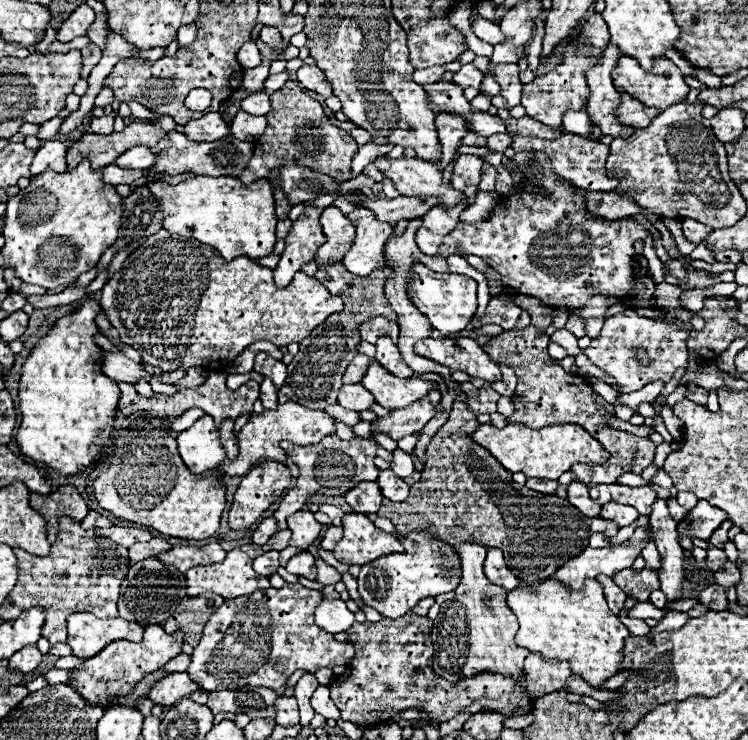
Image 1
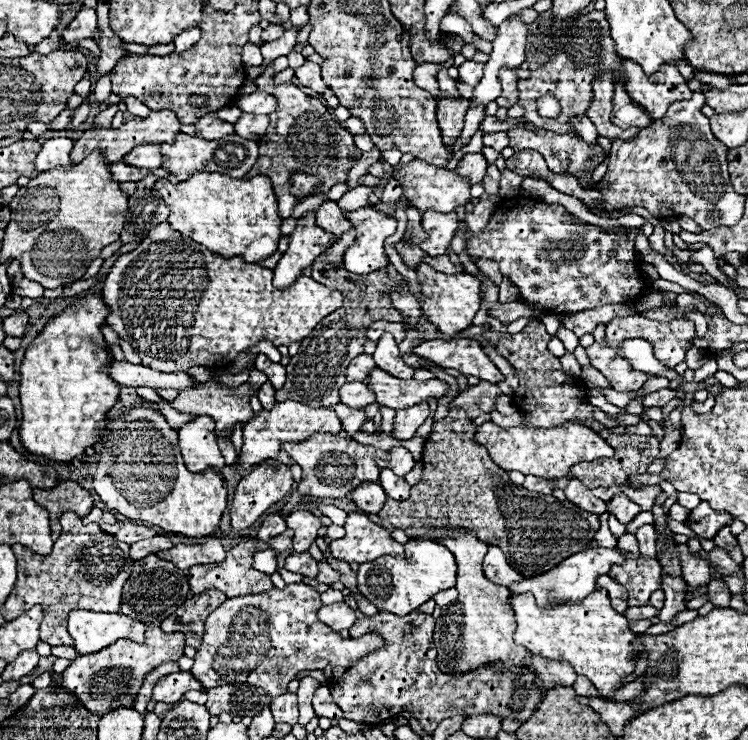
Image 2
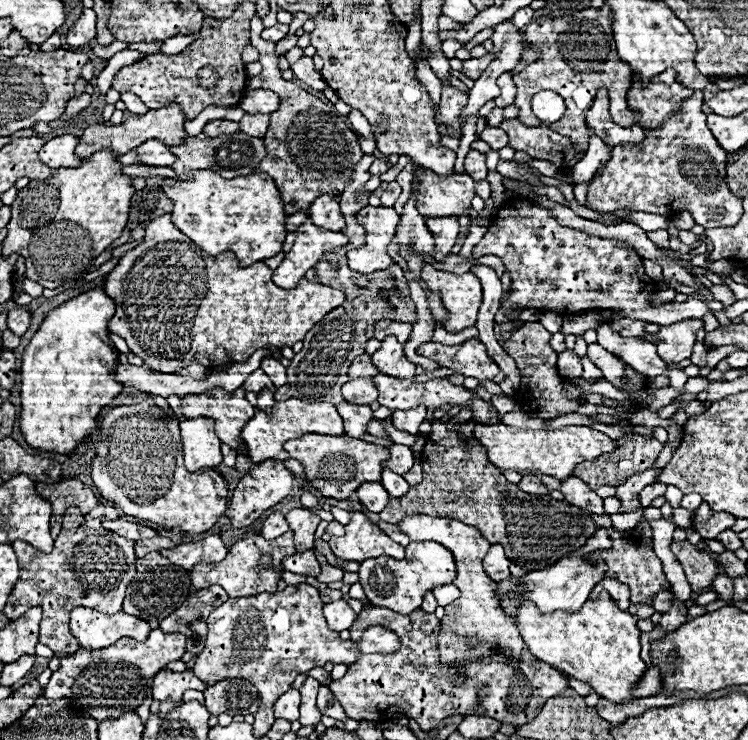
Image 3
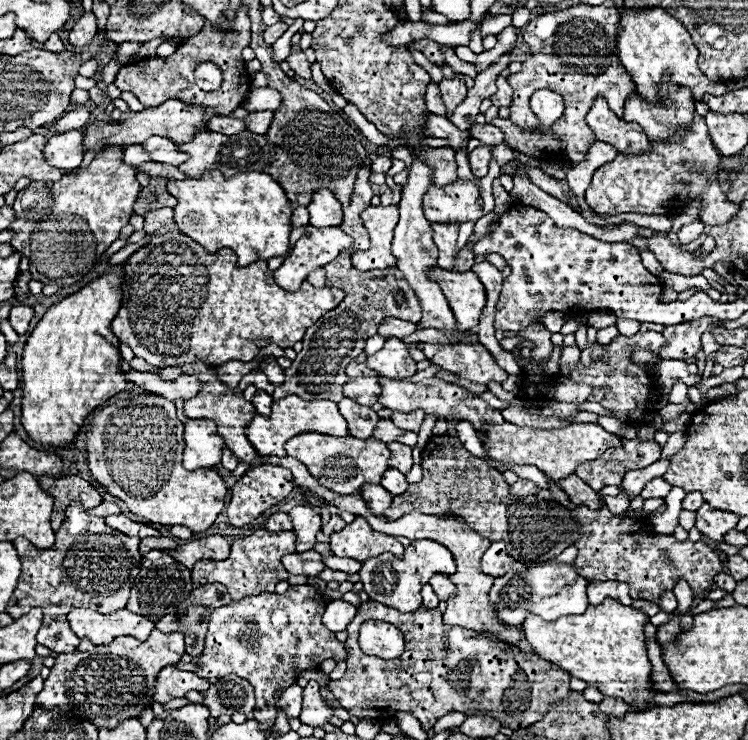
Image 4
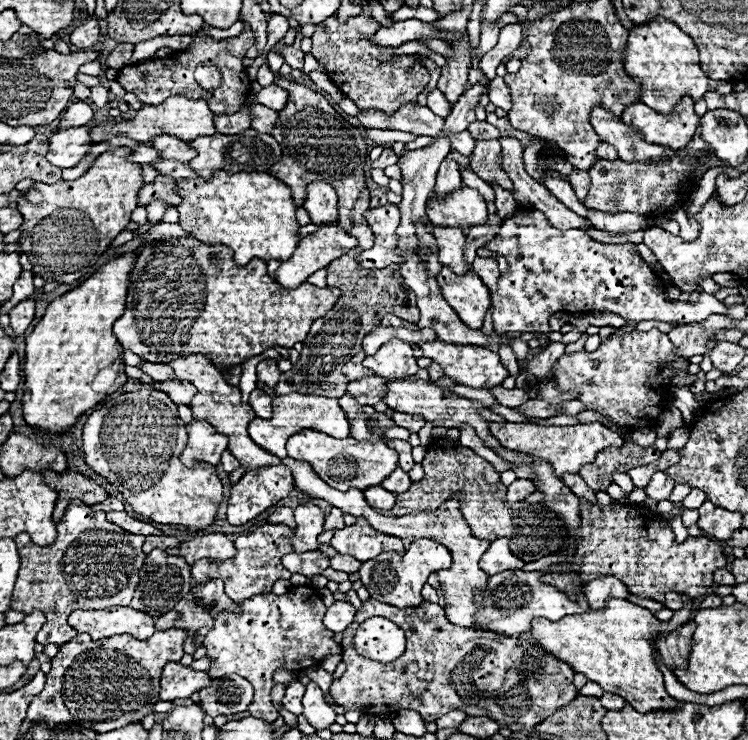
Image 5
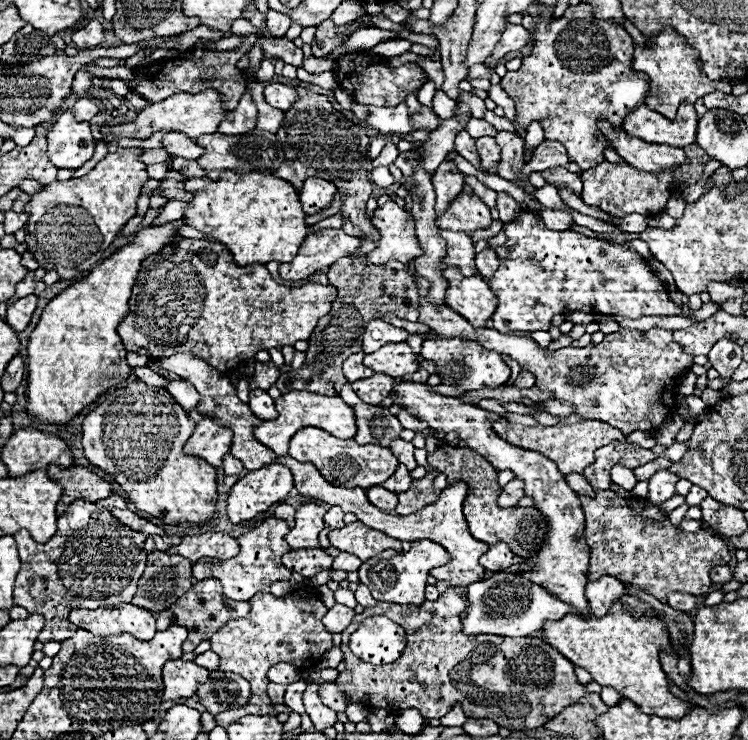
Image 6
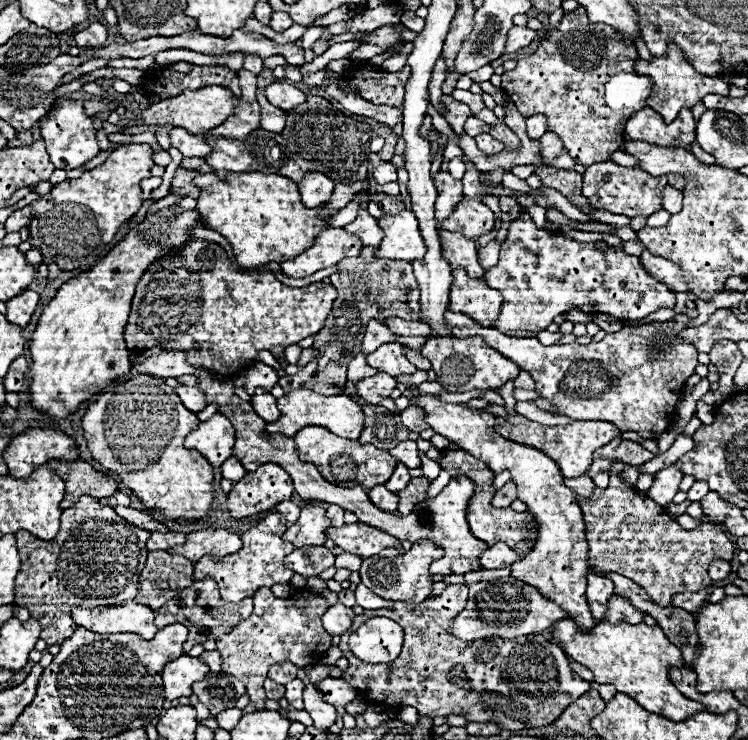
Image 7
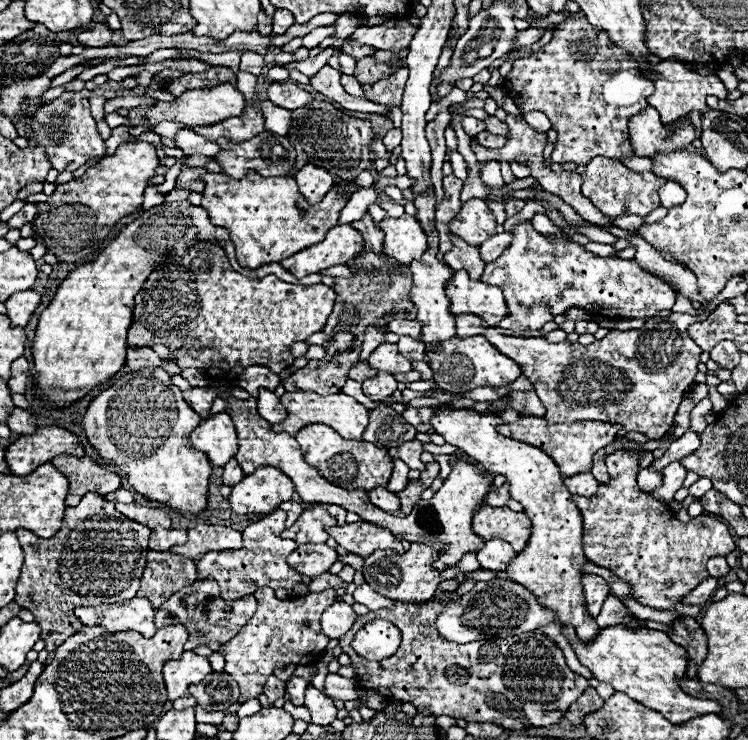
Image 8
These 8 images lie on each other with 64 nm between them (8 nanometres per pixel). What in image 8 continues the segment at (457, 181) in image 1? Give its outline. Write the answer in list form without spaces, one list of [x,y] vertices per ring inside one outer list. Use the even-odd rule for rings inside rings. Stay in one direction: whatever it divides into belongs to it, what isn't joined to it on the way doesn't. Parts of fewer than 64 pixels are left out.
[[[480,132],[478,136],[478,144],[480,146],[484,146],[484,148],[490,148],[490,150],[494,150],[494,148],[502,148],[506,142],[508,142],[508,136],[494,136],[494,134],[490,134],[490,132]]]

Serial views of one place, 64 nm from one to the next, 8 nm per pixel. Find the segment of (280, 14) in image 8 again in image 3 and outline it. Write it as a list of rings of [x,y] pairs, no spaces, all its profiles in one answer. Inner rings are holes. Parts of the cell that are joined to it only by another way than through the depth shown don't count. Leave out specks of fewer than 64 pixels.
[[[276,24],[276,26],[272,26],[272,28],[266,28],[264,32],[262,32],[262,38],[264,40],[270,40],[270,42],[278,42],[278,40],[282,40],[284,36],[288,34],[288,24]]]

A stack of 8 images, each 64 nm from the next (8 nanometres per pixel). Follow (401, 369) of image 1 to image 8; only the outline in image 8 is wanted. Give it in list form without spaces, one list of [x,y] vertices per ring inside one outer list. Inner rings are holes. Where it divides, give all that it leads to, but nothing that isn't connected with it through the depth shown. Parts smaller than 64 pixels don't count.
[[[380,344],[368,358],[370,368],[380,370],[380,372],[390,372],[390,374],[398,374],[398,372],[410,372],[412,364],[410,360],[406,360],[396,344]]]

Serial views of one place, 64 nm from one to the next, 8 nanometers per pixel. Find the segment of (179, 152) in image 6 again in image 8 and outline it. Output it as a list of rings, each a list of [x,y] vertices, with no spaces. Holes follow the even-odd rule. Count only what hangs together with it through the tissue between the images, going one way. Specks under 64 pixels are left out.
[[[182,130],[182,132],[178,132],[178,136],[176,136],[176,146],[178,146],[180,150],[184,150],[186,156],[192,156],[192,154],[216,156],[218,152],[222,152],[222,148],[220,148],[216,142],[204,138],[202,134],[196,134],[196,132],[192,132],[192,130]]]

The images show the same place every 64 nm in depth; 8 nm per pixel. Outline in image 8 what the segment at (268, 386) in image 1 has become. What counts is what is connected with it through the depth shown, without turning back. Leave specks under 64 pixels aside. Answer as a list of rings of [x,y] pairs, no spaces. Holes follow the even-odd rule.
[[[264,388],[258,392],[258,412],[270,424],[282,424],[286,420],[286,408],[280,404],[280,398]]]

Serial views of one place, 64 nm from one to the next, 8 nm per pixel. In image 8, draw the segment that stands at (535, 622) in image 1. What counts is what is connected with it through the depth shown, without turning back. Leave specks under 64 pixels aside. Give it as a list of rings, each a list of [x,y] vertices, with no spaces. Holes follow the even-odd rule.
[[[622,624],[600,630],[596,640],[592,640],[590,644],[582,644],[574,628],[570,626],[562,626],[562,634],[568,638],[582,666],[586,666],[594,674],[594,678],[598,678],[600,682],[610,682],[616,692],[624,692],[646,708],[660,712],[672,724],[682,724],[708,712],[722,714],[722,706],[716,700],[694,698],[678,686],[688,668],[688,652],[682,646],[674,644],[668,634],[660,630],[634,632],[624,628]]]

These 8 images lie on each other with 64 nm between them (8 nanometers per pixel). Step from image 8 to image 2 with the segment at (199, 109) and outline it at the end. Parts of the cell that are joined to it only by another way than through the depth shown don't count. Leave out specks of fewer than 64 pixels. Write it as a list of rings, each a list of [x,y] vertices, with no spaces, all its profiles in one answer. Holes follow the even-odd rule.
[[[158,110],[158,112],[150,112],[146,118],[132,118],[126,124],[122,124],[118,130],[116,128],[92,128],[92,130],[86,130],[82,134],[82,138],[76,140],[70,158],[74,160],[74,164],[78,164],[88,154],[92,154],[94,150],[102,150],[104,156],[106,156],[106,162],[118,162],[134,146],[138,146],[138,144],[162,144],[162,142],[170,144],[170,142],[174,142],[178,132],[180,132],[178,116],[174,112],[170,112],[170,110]]]

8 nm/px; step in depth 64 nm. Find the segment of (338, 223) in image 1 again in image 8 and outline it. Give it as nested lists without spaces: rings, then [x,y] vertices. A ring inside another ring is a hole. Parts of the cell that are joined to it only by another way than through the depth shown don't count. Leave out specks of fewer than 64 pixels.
[[[306,164],[302,166],[296,174],[294,174],[300,192],[306,196],[306,200],[310,200],[310,204],[314,204],[316,200],[320,200],[322,196],[326,196],[326,192],[332,188],[334,178],[326,168],[314,166],[314,164]]]

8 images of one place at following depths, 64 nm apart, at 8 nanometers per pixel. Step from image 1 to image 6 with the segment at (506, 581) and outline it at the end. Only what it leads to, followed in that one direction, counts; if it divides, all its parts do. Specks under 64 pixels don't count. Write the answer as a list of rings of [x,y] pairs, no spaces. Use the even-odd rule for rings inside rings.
[[[504,542],[490,546],[490,550],[480,556],[480,564],[492,572],[500,572],[500,570],[506,570],[506,568],[510,568],[514,564],[522,564],[522,562],[524,560],[520,556],[516,556],[514,552],[510,552],[510,548]]]

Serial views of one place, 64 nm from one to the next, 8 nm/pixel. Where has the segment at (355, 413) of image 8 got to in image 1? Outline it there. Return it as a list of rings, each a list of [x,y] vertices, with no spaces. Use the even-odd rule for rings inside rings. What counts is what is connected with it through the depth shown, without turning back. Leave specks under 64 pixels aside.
[[[296,402],[280,404],[276,410],[264,410],[262,414],[250,416],[248,424],[238,434],[238,438],[240,438],[238,456],[234,460],[224,460],[224,464],[218,468],[218,472],[228,474],[228,476],[242,476],[252,466],[256,466],[256,462],[262,462],[262,460],[286,462],[288,456],[280,448],[282,440],[294,442],[296,446],[308,446],[308,444],[316,444],[318,440],[322,440],[322,436],[328,436],[334,432],[336,432],[336,420],[330,414],[326,414],[324,410],[310,410]]]

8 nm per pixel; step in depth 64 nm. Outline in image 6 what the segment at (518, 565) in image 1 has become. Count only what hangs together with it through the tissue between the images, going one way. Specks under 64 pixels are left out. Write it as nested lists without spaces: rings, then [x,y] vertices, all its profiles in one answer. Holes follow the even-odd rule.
[[[440,444],[436,452],[428,454],[428,462],[438,472],[444,472],[450,482],[466,480],[466,484],[470,484],[470,492],[468,492],[466,504],[464,504],[464,516],[470,524],[470,532],[478,540],[486,542],[488,546],[496,544],[498,540],[504,540],[510,546],[510,550],[522,558],[530,558],[530,556],[534,556],[534,552],[538,552],[538,548],[546,536],[544,518],[532,506],[530,508],[498,508],[496,498],[500,496],[502,488],[496,482],[498,472],[494,470],[494,466],[490,462],[482,460],[482,456],[478,456],[470,448],[458,448],[452,444]],[[426,474],[420,480],[412,480],[410,490],[400,492],[398,498],[400,502],[396,506],[396,514],[400,516],[408,516],[426,504],[432,504],[438,498],[438,492],[434,490],[434,476]],[[526,536],[532,536],[532,538],[526,538]]]

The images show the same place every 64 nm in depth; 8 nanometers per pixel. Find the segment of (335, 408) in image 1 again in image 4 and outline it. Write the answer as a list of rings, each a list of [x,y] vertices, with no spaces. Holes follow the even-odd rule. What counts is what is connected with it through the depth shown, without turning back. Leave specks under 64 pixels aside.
[[[342,398],[338,402],[338,408],[342,416],[346,416],[348,422],[348,434],[360,440],[366,440],[372,436],[378,420],[382,420],[370,406],[360,406],[350,398]]]

